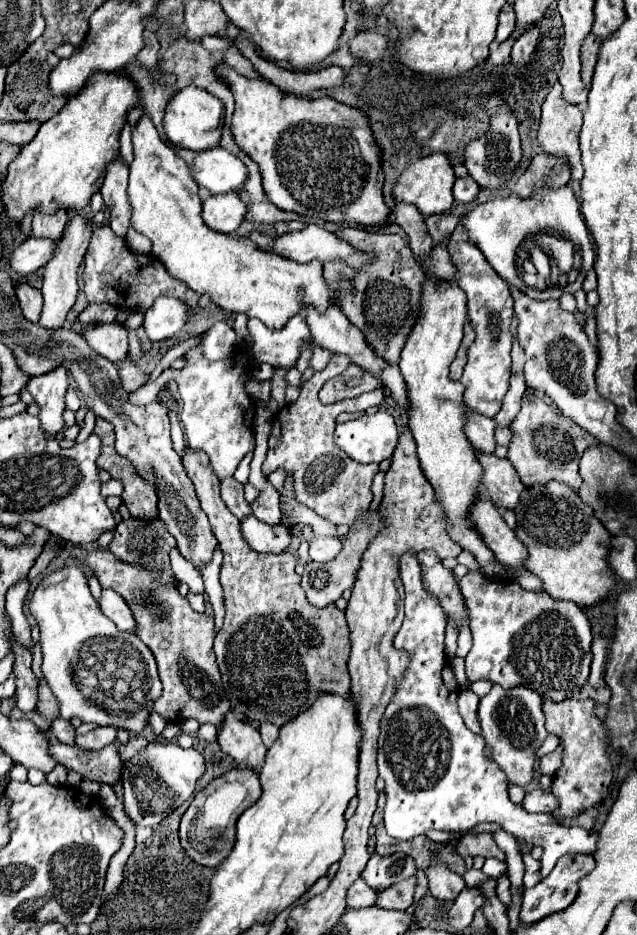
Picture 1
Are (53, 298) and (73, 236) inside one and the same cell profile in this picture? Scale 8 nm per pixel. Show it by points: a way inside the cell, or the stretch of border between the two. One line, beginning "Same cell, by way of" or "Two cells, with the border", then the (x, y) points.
Same cell, by way of (63, 283)

